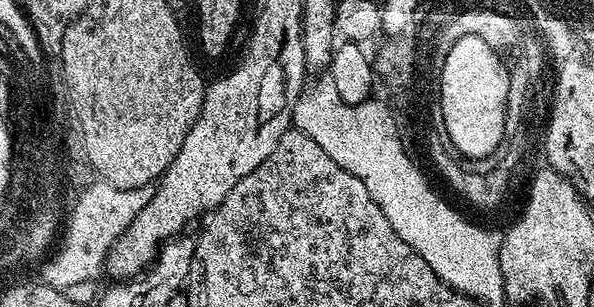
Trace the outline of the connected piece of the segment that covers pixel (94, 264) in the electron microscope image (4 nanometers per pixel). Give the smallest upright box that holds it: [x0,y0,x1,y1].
[40,181,152,291]

